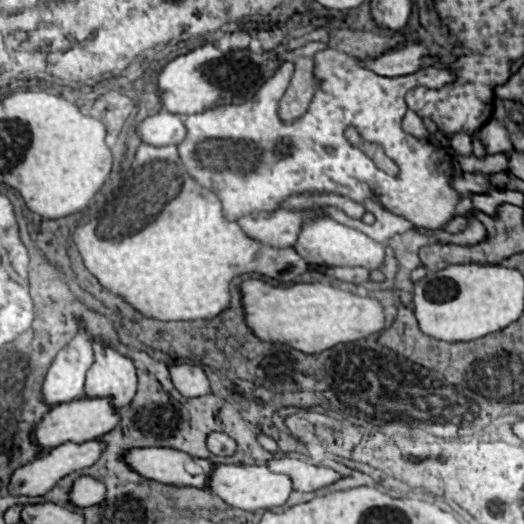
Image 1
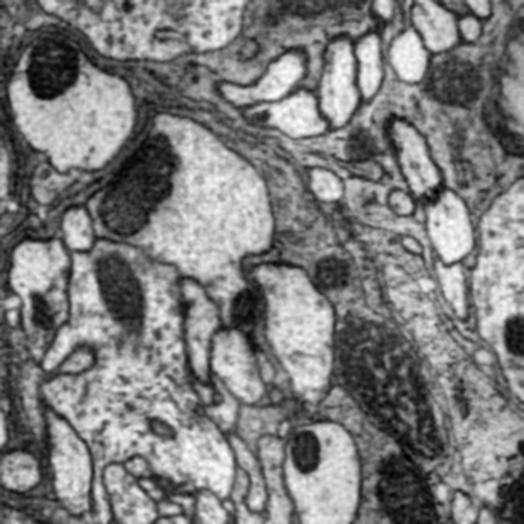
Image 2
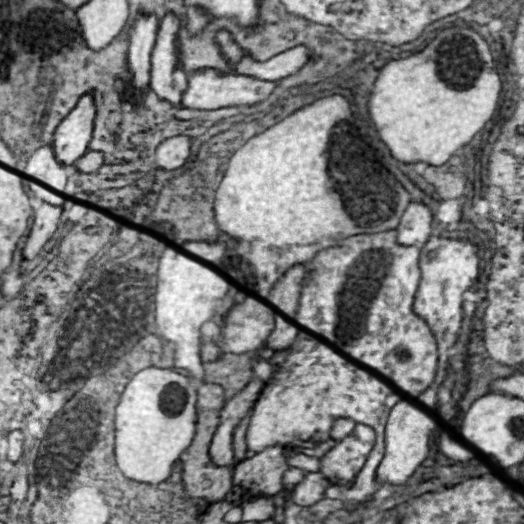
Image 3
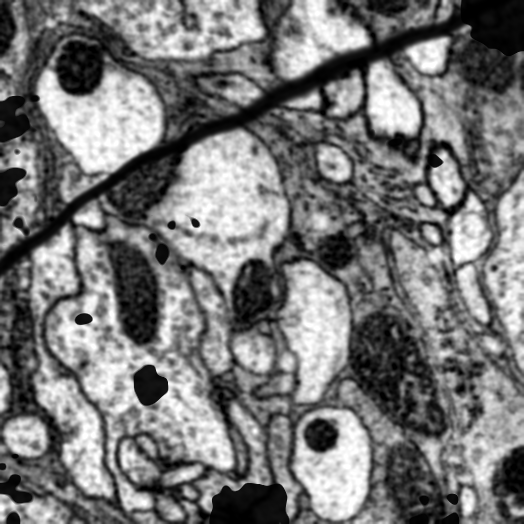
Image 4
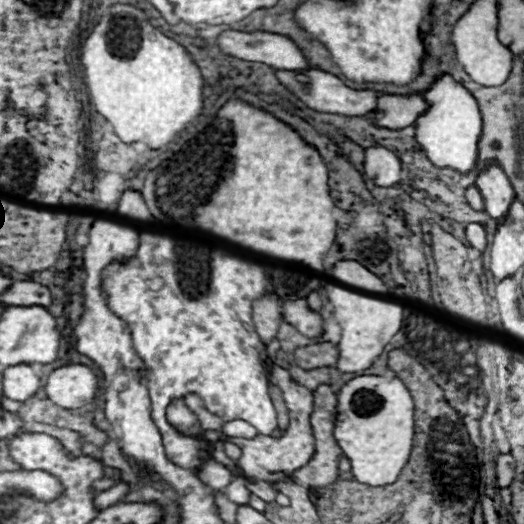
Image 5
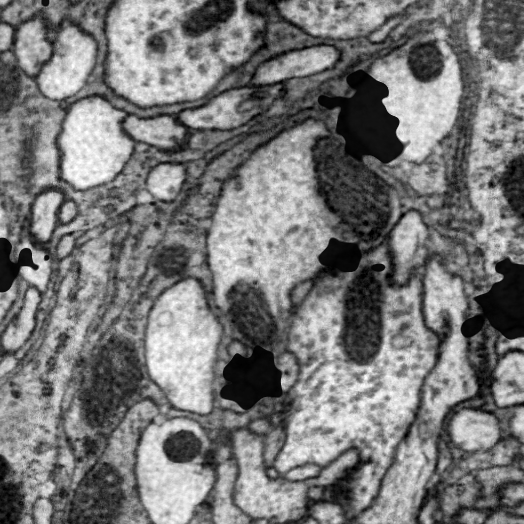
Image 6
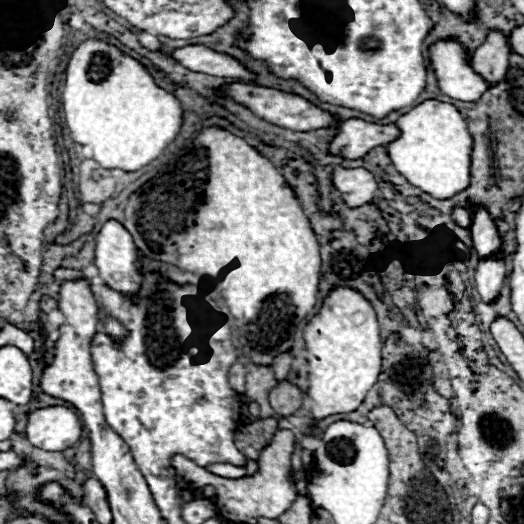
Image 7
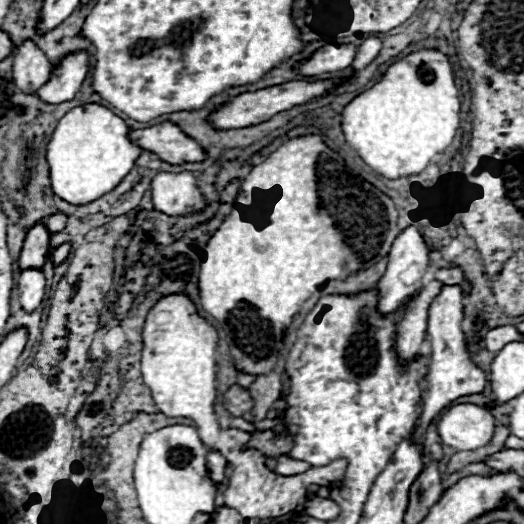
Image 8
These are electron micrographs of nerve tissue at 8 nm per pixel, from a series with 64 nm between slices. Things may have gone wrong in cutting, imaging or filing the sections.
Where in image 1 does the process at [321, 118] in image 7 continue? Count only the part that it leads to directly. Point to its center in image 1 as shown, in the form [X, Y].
[113, 375]

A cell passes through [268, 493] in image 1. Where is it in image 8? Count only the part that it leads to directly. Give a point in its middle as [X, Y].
[31, 283]

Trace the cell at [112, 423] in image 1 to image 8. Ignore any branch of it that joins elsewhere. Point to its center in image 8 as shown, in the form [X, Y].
[165, 139]

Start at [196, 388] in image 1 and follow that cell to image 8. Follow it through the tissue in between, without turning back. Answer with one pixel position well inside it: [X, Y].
[172, 193]

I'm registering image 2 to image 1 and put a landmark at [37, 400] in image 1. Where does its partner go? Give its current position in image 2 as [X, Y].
[306, 31]

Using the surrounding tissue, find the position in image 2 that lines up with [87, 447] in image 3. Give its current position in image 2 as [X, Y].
[388, 508]

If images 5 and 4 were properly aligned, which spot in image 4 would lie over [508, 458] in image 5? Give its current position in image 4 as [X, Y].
[469, 493]

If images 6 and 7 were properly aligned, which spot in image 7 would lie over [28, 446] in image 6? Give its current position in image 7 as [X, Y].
[495, 446]

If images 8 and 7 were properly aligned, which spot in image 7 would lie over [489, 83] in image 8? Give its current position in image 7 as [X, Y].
[34, 83]

